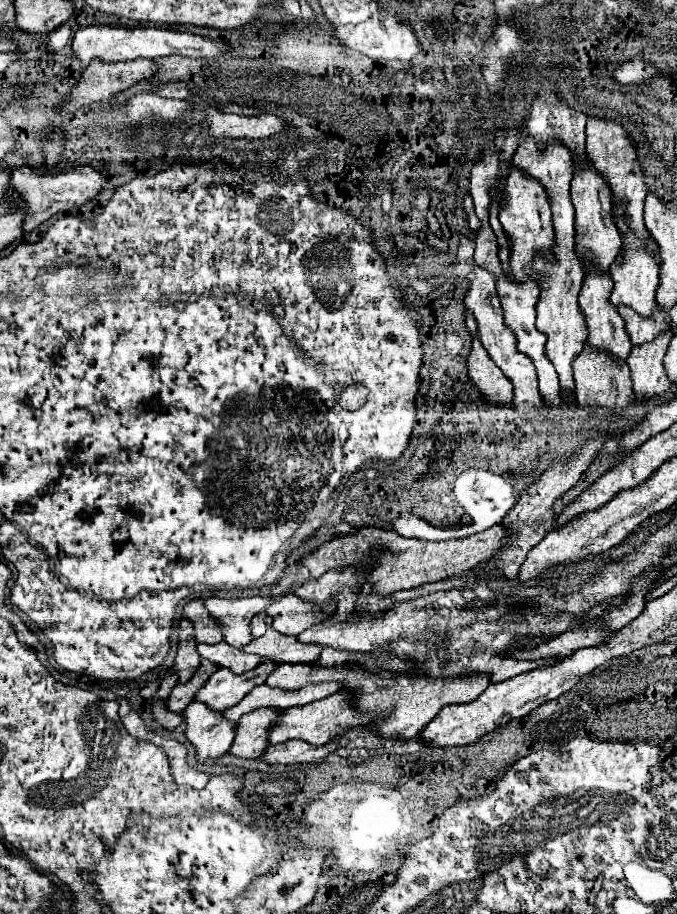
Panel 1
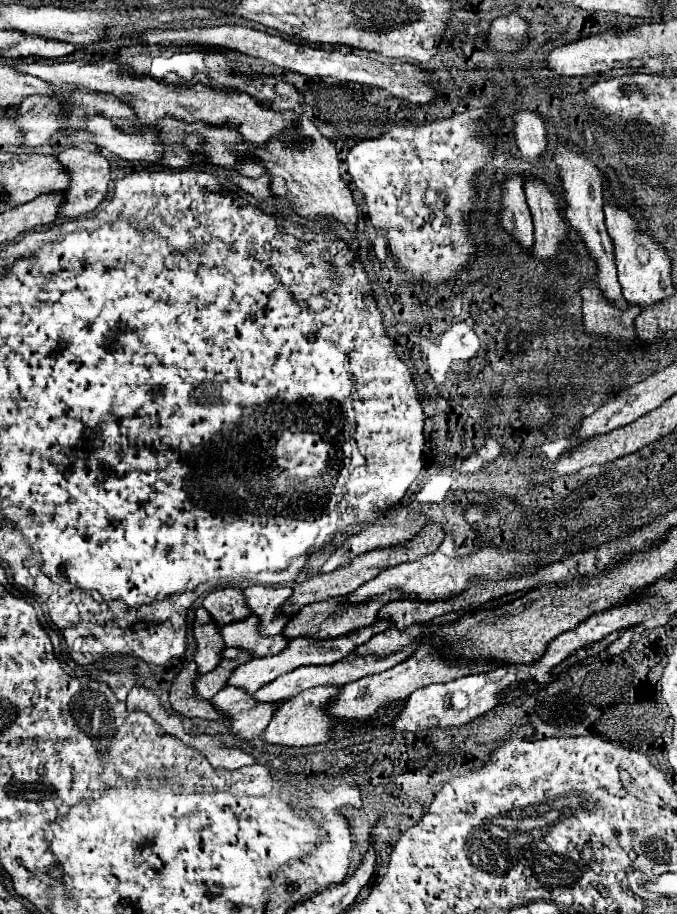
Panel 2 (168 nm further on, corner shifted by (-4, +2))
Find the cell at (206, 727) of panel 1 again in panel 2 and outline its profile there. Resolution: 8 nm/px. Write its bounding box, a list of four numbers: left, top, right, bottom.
[212,686,278,740]

